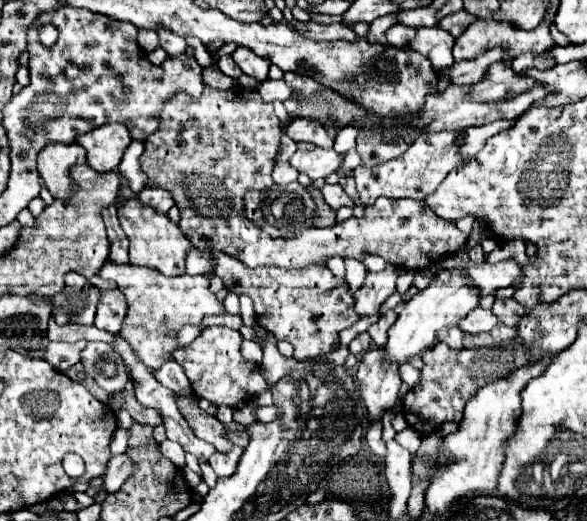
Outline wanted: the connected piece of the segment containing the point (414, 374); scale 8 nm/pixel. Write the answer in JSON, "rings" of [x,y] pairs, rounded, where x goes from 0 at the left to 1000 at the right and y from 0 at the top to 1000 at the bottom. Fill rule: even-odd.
{"rings":[[[692,699],[680,708],[681,722],[700,747],[716,733],[716,712],[707,708],[700,699]]]}

